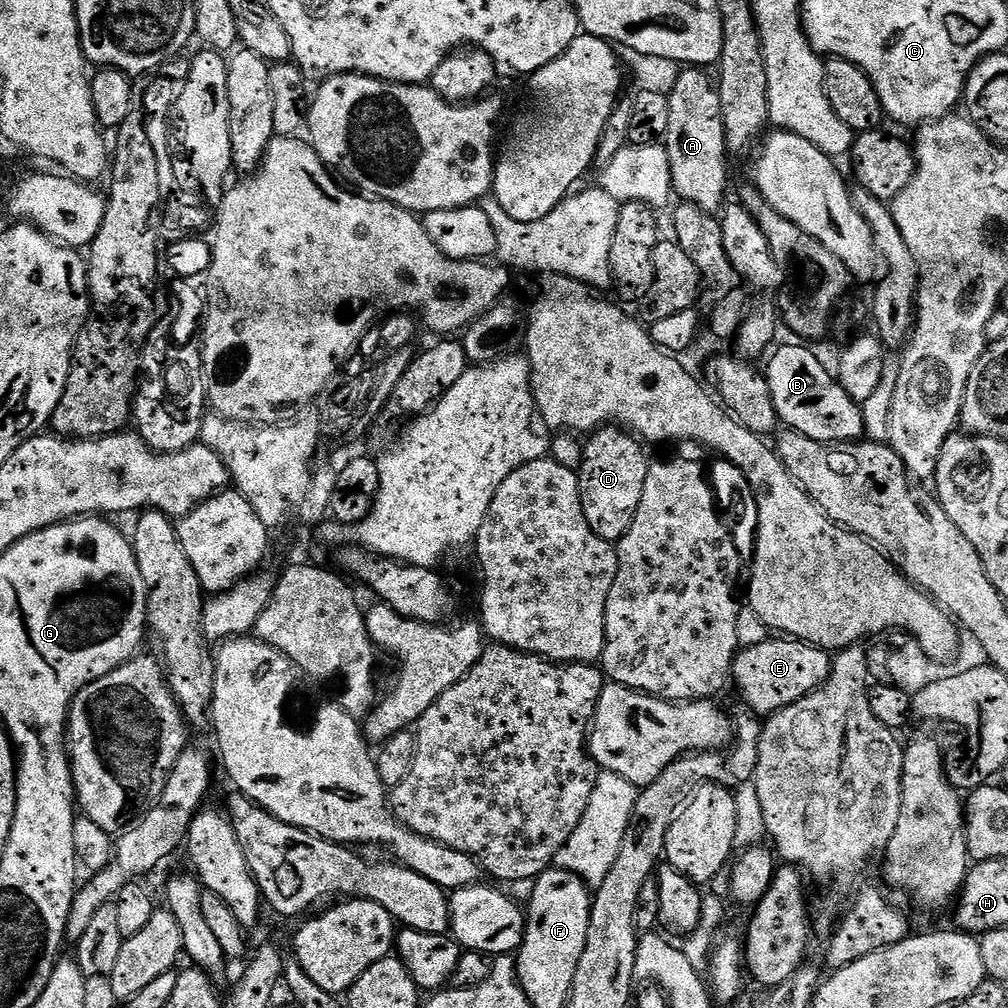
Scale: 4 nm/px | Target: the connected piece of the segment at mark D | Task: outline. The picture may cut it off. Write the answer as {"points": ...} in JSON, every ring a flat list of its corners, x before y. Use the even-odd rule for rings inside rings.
{"points":[[616,426,598,428,587,437,582,466,578,469,582,514,586,514,586,522,590,522,590,530,598,538,619,542,630,530,634,514,638,514,650,463,649,457,644,457,643,447,637,437]]}

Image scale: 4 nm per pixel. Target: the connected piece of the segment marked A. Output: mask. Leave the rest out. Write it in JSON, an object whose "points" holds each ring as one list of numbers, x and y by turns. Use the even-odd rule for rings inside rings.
{"points":[[688,66,683,70,677,71,680,72,676,76,676,81,672,84,672,92,667,93,668,101,670,102,670,126,668,127,668,132,664,136,662,141,665,148,668,150,668,175,670,177,670,188,673,193,676,192,680,195,679,199,686,204,693,204,702,209,703,212,710,212,713,214,719,213,721,209,725,207,726,199,724,200,724,195,728,192,728,156,730,157,730,149,728,143,726,142,726,130,724,129,724,123,722,122,722,102,718,98,716,93,716,84,714,83,713,77,712,80,707,76,707,71,701,70,696,66]]}

